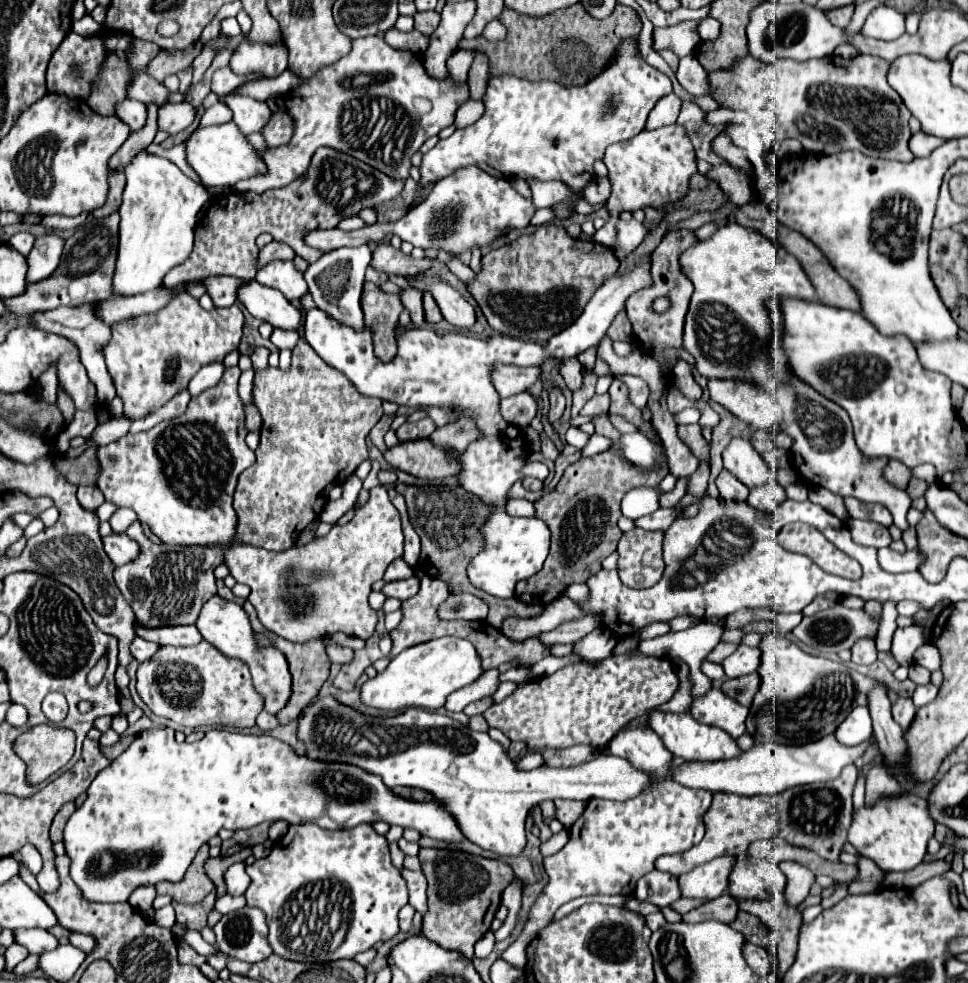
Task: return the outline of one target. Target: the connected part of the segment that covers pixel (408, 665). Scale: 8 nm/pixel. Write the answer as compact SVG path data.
M446 636L430 642L422 642L418 646L406 648L396 658L390 660L390 666L380 672L376 678L368 680L360 688L360 698L366 706L378 710L392 710L402 712L404 708L426 708L426 710L440 710L446 702L446 696L474 684L482 676L482 660L476 648L462 638Z

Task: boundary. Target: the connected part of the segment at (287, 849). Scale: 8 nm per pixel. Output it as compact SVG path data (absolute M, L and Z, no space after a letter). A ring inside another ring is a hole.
M314 824L290 826L286 836L274 842L270 854L246 866L252 878L246 900L266 912L270 936L268 942L274 954L294 962L332 962L340 958L354 958L358 952L372 948L376 942L390 940L398 934L398 912L408 904L408 888L398 868L394 868L384 836L376 834L370 824L360 824L354 830L326 830ZM340 906L340 926L332 930L330 916Z

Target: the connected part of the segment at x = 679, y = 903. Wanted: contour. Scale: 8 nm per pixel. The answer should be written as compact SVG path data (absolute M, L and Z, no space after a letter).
M680 898L680 900L676 900L674 904L670 904L670 908L676 910L678 914L686 914L686 912L690 912L692 908L696 908L696 906L704 904L704 902L706 902L706 900L688 900L688 898Z

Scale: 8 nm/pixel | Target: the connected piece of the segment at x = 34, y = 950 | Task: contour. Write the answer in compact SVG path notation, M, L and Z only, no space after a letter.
M18 928L18 930L14 930L14 942L26 946L30 954L42 954L42 952L54 950L58 946L58 940L48 930Z

